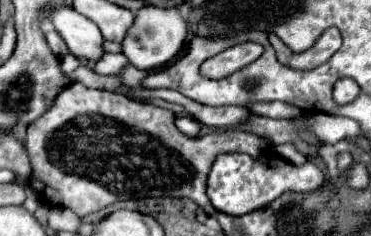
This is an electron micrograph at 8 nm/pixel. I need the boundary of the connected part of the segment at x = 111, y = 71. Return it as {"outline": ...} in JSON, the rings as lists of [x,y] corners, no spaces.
{"outline":[[[105,53],[93,67],[93,71],[97,75],[115,75],[121,71],[121,67],[127,65],[127,57],[123,57],[121,53]]]}

